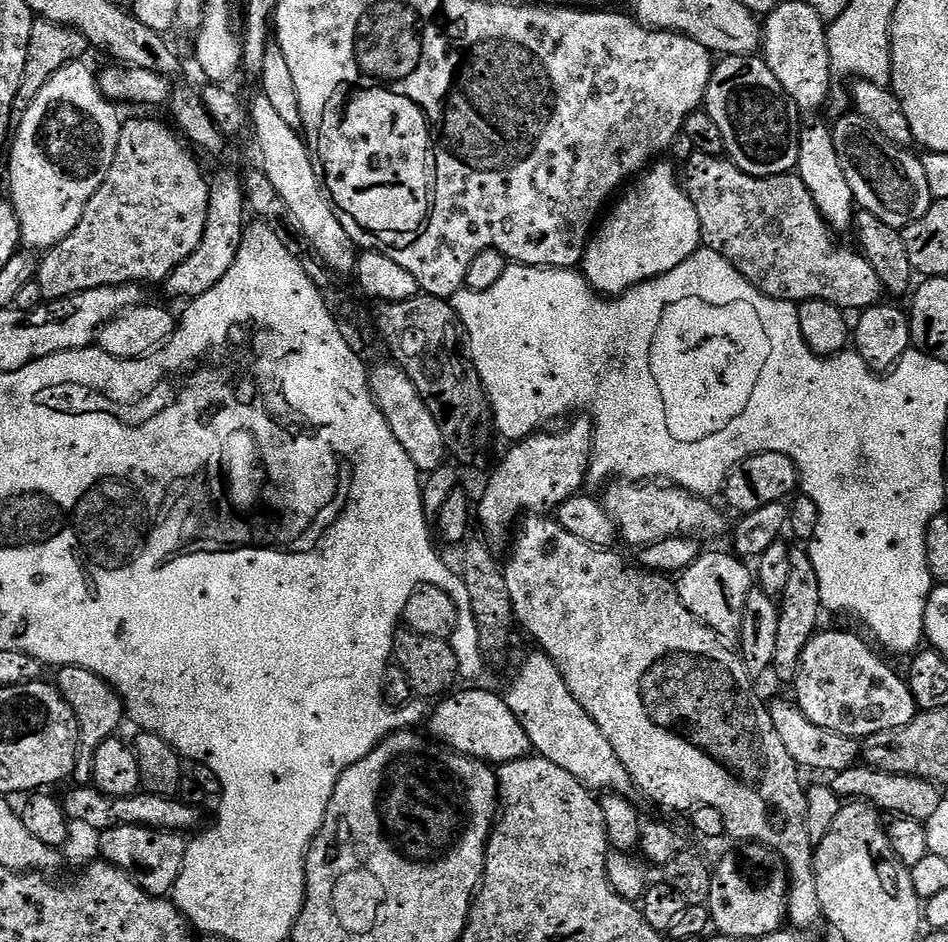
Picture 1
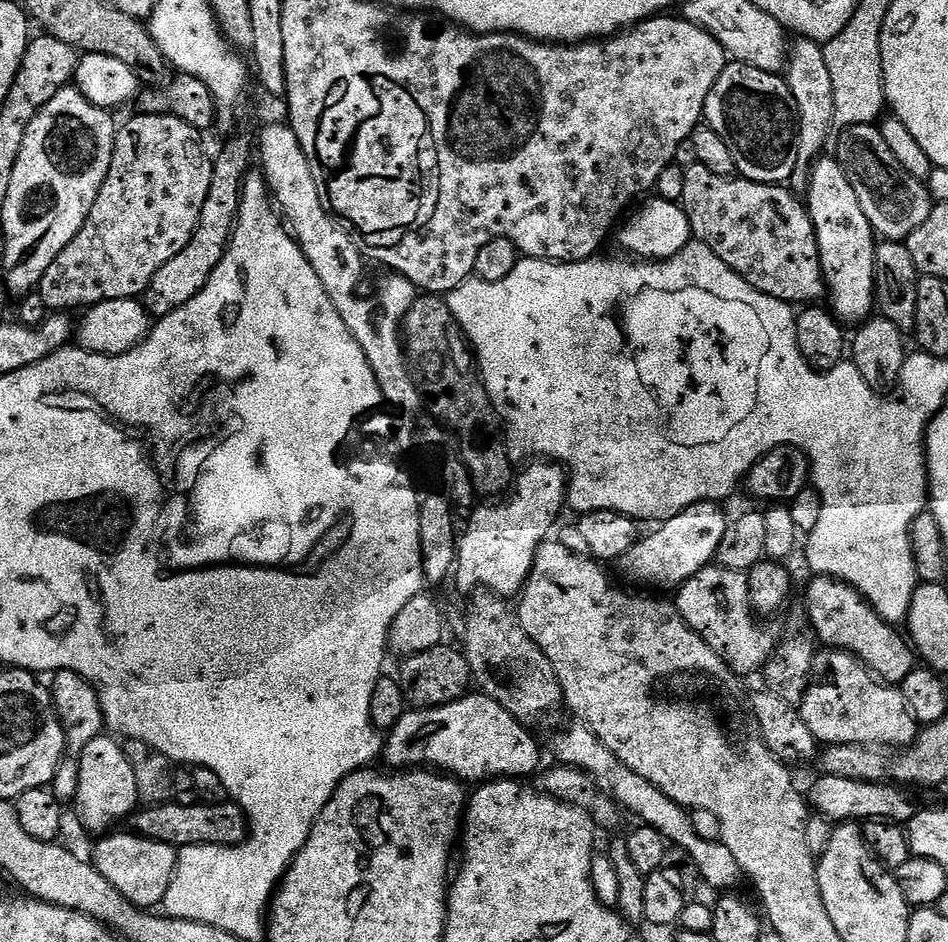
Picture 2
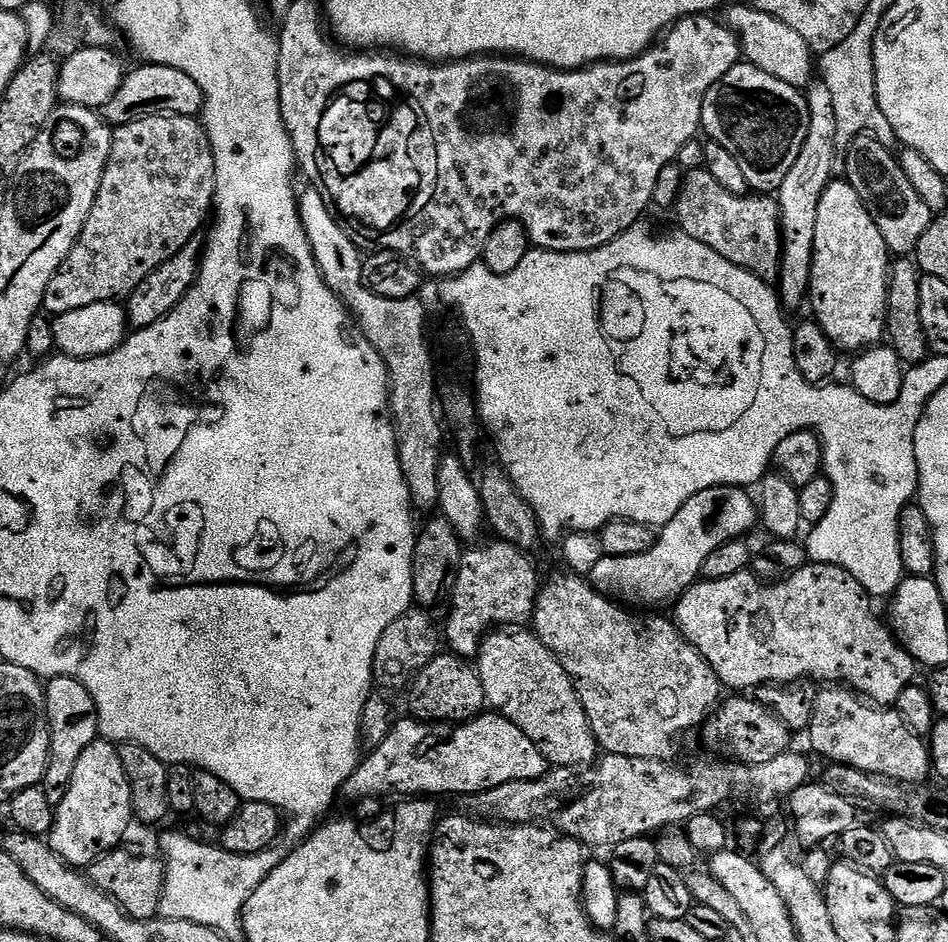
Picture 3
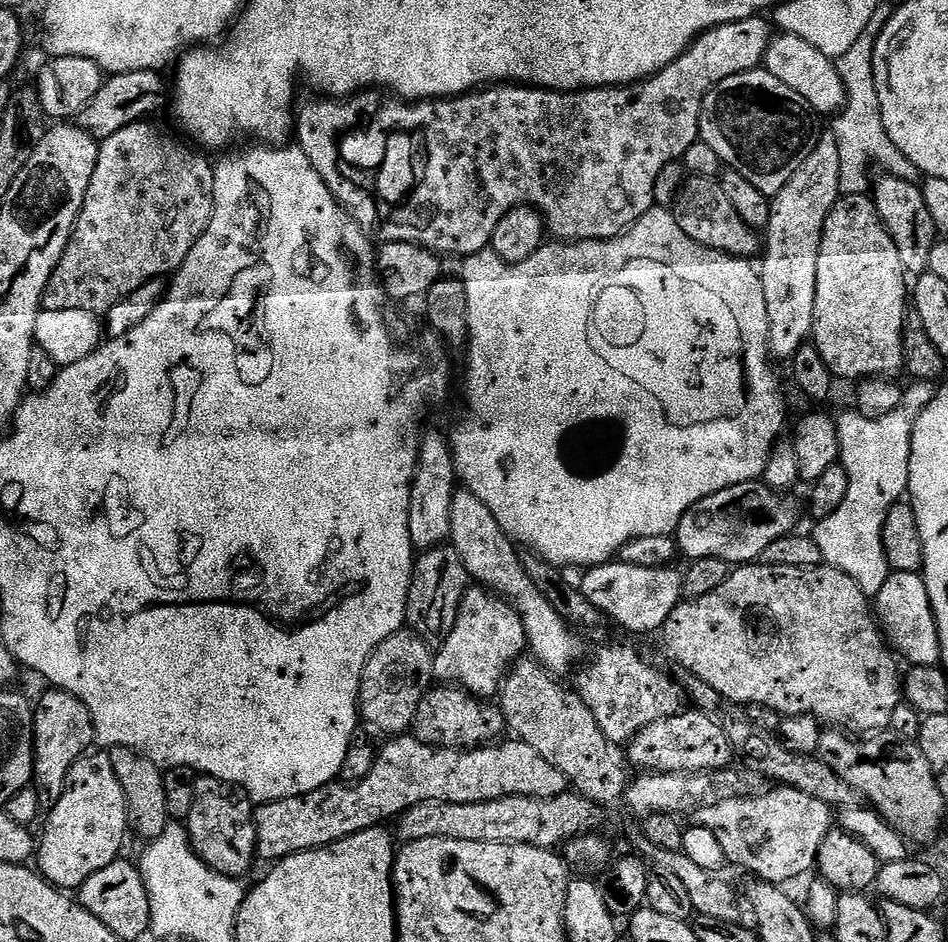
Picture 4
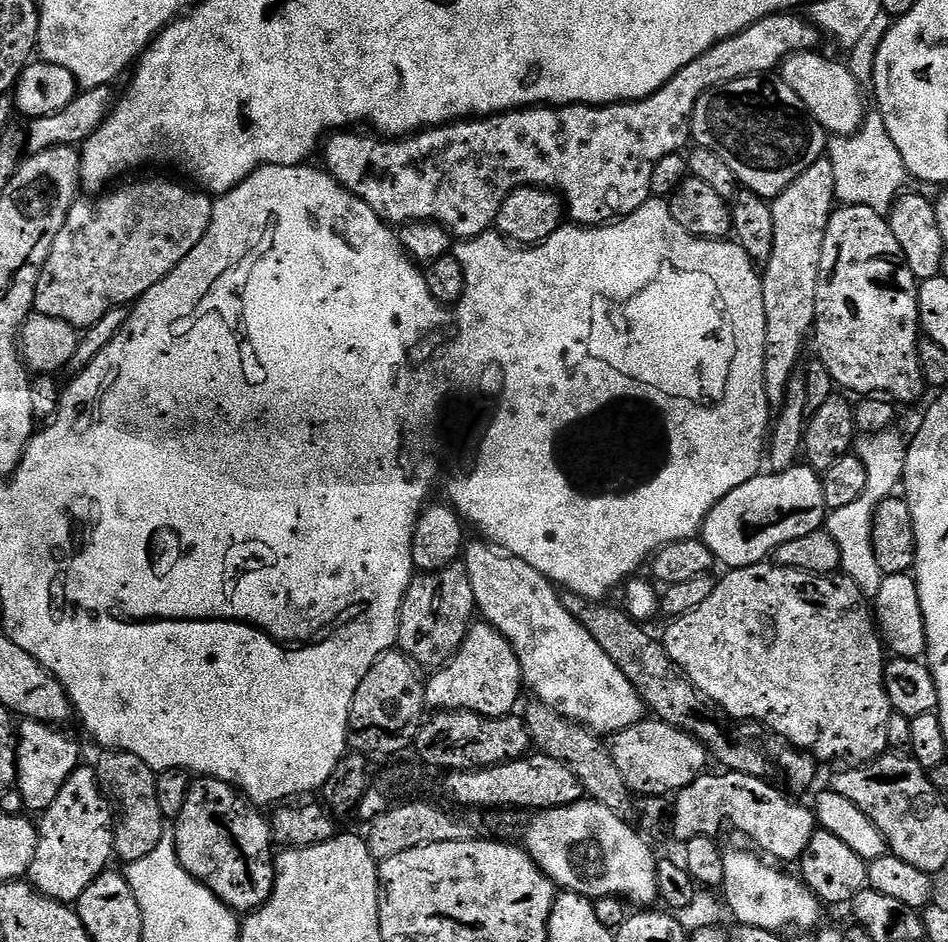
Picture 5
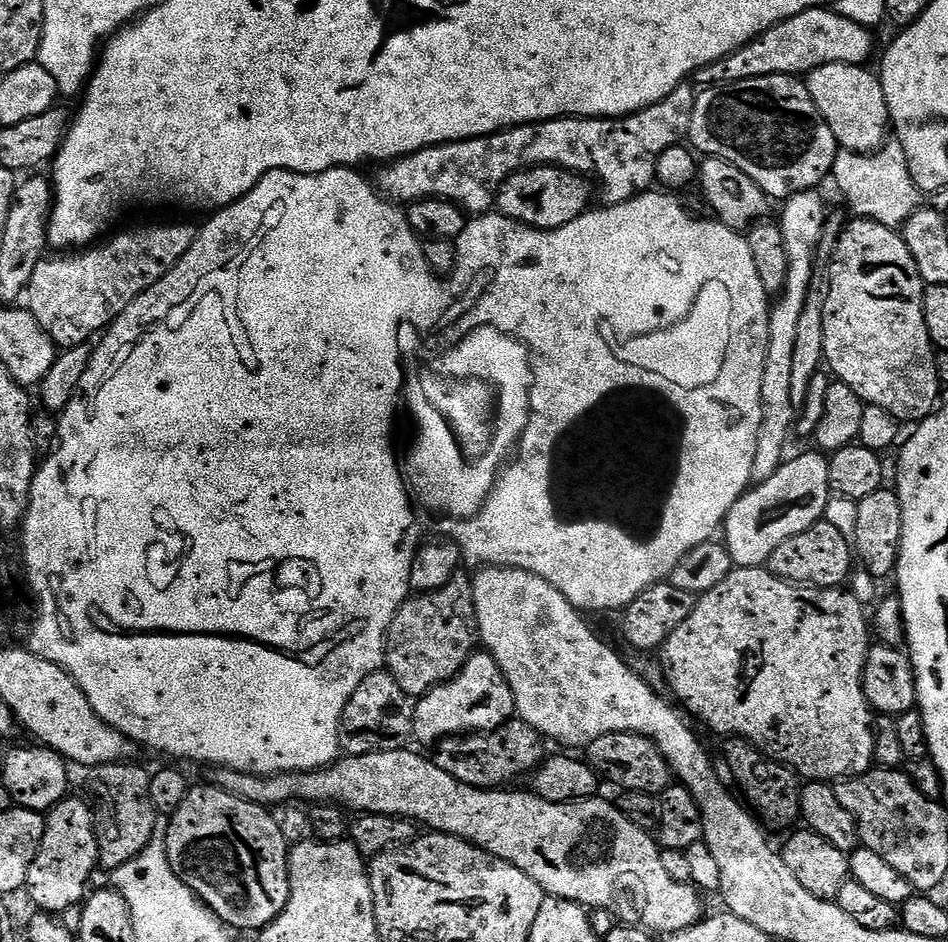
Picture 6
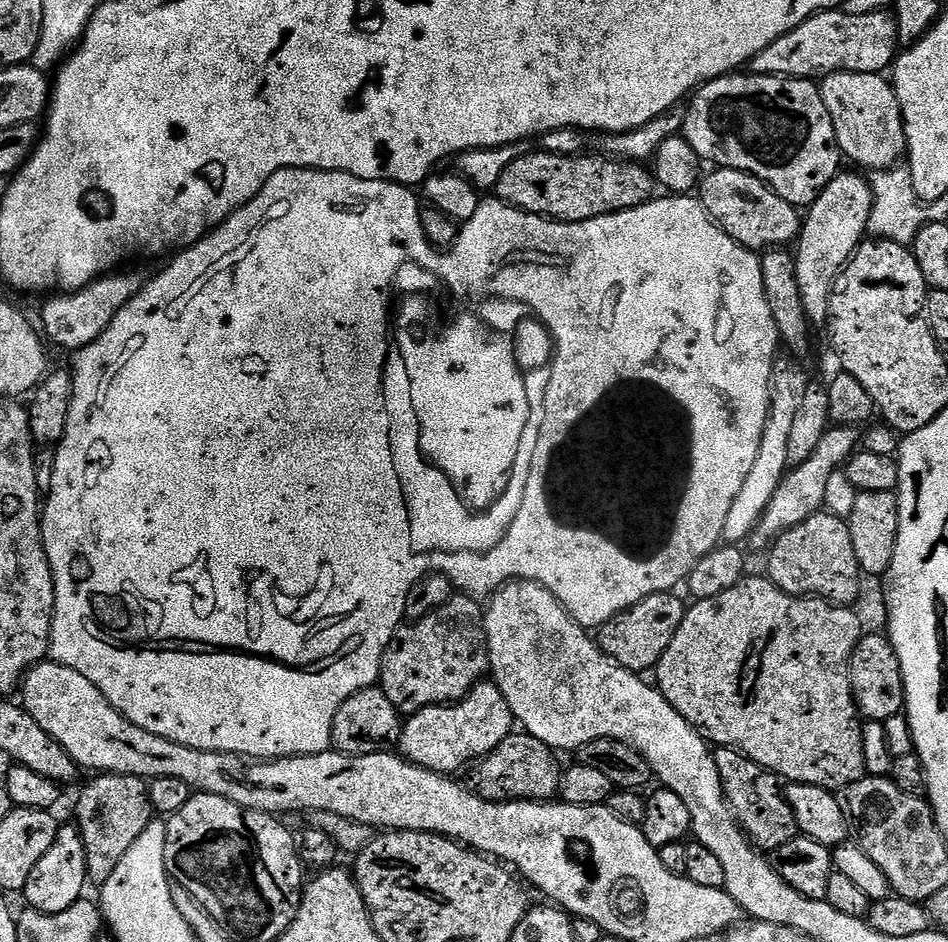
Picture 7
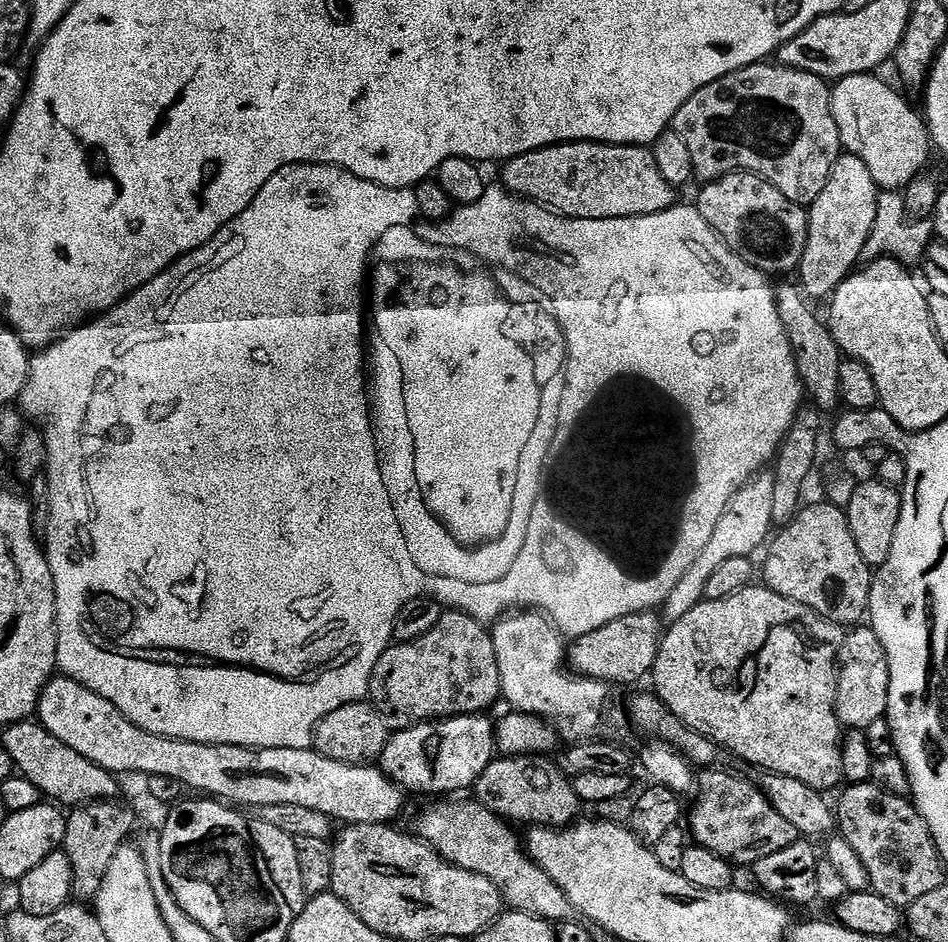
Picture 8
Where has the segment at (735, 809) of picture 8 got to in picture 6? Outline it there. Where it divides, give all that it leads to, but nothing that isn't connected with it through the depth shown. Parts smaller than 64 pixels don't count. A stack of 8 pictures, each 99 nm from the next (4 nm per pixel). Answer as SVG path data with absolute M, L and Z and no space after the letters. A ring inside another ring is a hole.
M732 738L725 744L728 744L724 748L728 768L732 771L737 786L744 791L743 799L750 805L751 811L765 825L773 824L776 828L789 827L788 829L799 825L802 820L800 814L801 777L797 776L788 765L778 764L775 760L765 756L750 740Z

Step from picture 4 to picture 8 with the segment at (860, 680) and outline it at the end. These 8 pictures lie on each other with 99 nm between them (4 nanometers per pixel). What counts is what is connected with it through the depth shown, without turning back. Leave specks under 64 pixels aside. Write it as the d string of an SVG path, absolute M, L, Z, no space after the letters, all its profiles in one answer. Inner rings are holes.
M749 586L738 590L738 594L730 594L730 598L717 600L703 600L690 614L682 614L682 618L671 621L670 627L665 631L660 641L658 658L654 662L650 673L651 687L655 696L668 707L687 728L710 738L721 749L733 752L740 760L760 768L764 772L782 774L786 778L794 778L798 782L806 782L814 790L828 794L831 788L839 789L845 783L844 767L842 766L842 725L836 713L836 673L840 658L840 647L846 632L841 625L822 618L814 610L794 602L790 598L782 598L767 586Z

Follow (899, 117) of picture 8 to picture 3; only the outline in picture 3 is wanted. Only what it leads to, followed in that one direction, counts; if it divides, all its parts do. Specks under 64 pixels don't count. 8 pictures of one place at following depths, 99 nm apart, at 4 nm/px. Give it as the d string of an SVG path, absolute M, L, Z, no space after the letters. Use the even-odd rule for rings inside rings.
M735 4L727 9L726 23L739 35L743 59L758 70L766 70L766 74L778 78L778 82L786 82L801 90L807 89L814 80L812 49L806 46L806 42L802 42L795 30L790 30L790 26L778 22L778 18L770 18L770 14L762 14L754 6L748 5L747 8L744 4Z

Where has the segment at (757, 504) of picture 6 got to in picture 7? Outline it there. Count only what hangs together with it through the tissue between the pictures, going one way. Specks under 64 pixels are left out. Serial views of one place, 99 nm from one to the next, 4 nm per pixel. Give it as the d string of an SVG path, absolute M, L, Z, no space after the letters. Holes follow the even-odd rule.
M833 425L830 426L818 442L817 449L814 450L806 462L795 465L786 475L774 492L773 498L768 503L763 512L759 526L753 533L752 540L758 544L767 545L774 537L797 525L798 522L805 521L806 518L823 509L823 504L828 492L830 476L844 464L847 463L852 453L857 451L861 441L861 433L853 425Z

